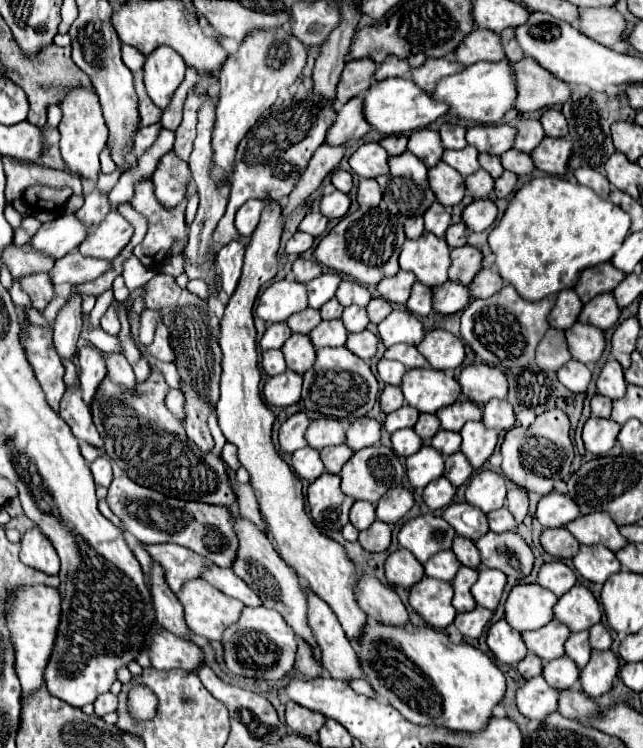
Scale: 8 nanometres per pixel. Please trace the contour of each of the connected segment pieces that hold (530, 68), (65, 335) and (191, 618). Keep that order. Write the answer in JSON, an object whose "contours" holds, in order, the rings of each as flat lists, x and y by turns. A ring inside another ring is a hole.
{"contours":[[[523,58,511,64,517,84,515,108,519,112,535,112,563,104,571,96,571,88,541,68,533,58]],[[71,294,69,304,59,312,53,322,55,330,55,350,61,360,71,360,77,356,77,340,81,332,81,296]],[[195,578,195,580,187,580,181,590,177,592,177,600,183,604,185,608,185,622,187,626,191,628,193,634,199,634,199,636,205,636,207,640,221,640,221,632,237,622,237,616,241,614,241,608,243,604,235,598,229,598,225,594,221,594,217,588,213,588,211,584,207,584,205,580,201,578]]]}

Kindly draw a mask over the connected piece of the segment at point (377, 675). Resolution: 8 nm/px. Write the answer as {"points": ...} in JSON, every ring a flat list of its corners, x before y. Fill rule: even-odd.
{"points":[[367,618,361,638,353,644,361,670,367,682,375,690,377,698,389,702,407,720,425,726,445,726,459,732,477,732,491,718,491,710,501,702,505,694,505,676,495,662,479,648,467,642,451,642,449,636,431,626,389,626]]}

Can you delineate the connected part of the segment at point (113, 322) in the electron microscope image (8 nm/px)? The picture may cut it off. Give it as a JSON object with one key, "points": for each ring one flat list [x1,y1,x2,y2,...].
{"points":[[109,308,105,314,103,314,103,318,101,318,101,328,107,332,107,334,119,334,119,328,121,328,121,324,119,324,119,318,117,318,117,312,115,312,115,308]]}

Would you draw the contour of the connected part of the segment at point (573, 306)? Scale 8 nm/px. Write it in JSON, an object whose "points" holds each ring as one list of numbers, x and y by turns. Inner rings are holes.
{"points":[[561,290,557,294,557,304,549,314,549,324,553,328,567,330,577,322,579,314,581,314,581,308,583,308,583,304,581,304,575,290]]}

